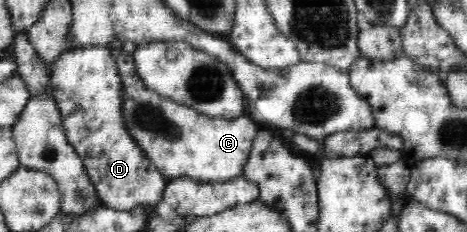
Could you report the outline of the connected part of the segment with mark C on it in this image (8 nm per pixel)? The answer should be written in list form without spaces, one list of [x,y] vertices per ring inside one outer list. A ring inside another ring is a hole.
[[[123,52],[116,58],[120,82],[122,82],[122,118],[128,134],[146,158],[150,160],[163,177],[167,180],[179,177],[191,177],[195,181],[223,182],[235,180],[243,175],[243,167],[247,162],[255,135],[260,130],[248,115],[241,115],[234,119],[210,117],[179,104],[154,90],[148,89],[139,78],[131,53]]]

